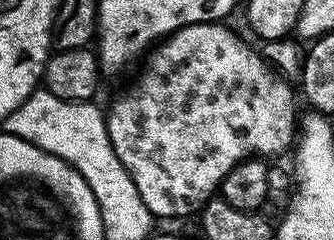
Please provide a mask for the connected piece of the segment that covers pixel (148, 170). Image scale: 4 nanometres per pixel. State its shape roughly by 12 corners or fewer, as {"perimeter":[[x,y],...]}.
{"perimeter":[[221,22],[145,56],[106,115],[140,201],[201,212],[289,152],[291,84]]}

